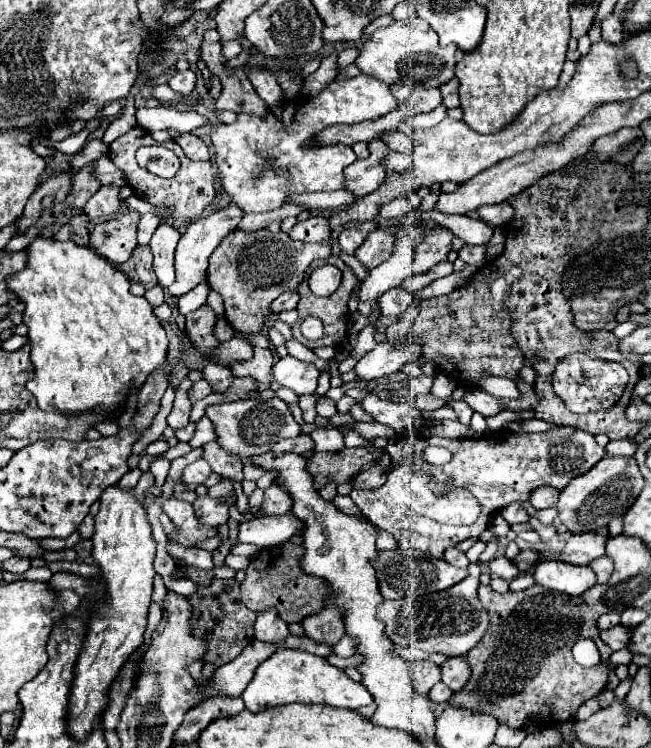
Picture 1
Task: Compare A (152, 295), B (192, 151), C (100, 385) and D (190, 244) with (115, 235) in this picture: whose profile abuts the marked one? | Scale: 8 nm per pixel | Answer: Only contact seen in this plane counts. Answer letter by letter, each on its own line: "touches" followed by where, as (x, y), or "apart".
A: apart
B: apart
C: touches (102, 256)
D: apart

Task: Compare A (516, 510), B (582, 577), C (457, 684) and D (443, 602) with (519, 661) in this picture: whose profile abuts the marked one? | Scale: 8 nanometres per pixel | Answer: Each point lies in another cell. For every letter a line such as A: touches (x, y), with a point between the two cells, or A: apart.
A: apart
B: touches (558, 591)
C: touches (471, 671)
D: touches (487, 615)

